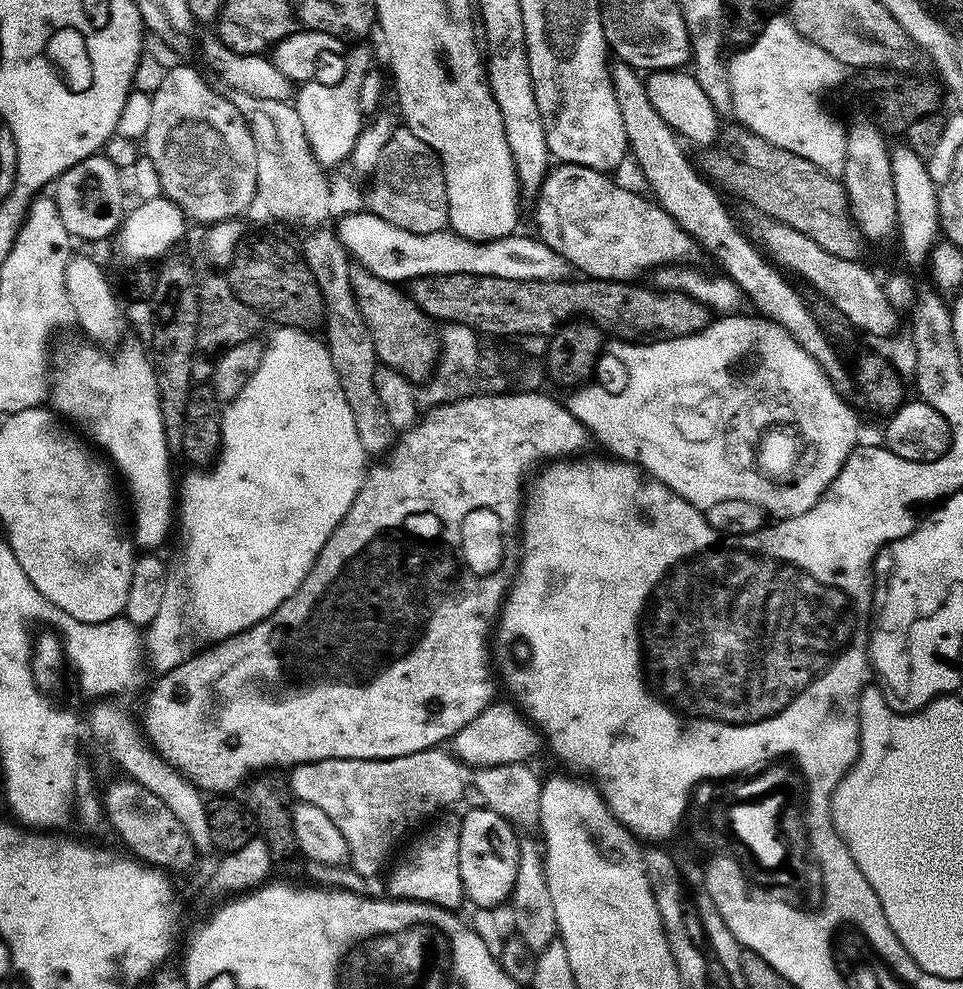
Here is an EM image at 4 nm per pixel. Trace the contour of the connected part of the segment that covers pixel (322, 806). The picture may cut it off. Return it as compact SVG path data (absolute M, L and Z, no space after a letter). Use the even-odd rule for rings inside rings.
M437 746L402 758L334 758L297 764L286 783L299 803L316 806L334 822L348 847L347 863L352 864L353 870L360 876L376 876L380 867L389 863L388 855L404 832L410 831L415 824L423 825L437 815L435 812L439 808L450 807L463 794L464 784L466 788L466 772L464 776L463 771L459 760Z

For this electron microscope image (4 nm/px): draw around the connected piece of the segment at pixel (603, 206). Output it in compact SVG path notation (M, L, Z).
M563 162L557 163L555 166L549 167L548 173L545 174L543 182L540 183L540 187L536 189L534 193L534 199L536 199L536 229L534 229L535 235L546 246L550 246L550 250L554 250L558 254L562 254L562 258L566 258L566 262L573 269L581 268L583 275L588 278L596 280L609 279L618 281L631 281L632 276L636 276L639 272L649 270L655 270L657 268L663 268L665 266L680 266L692 256L692 251L697 251L697 243L689 236L686 230L679 227L676 224L673 217L670 217L665 210L659 206L658 203L649 201L644 196L639 196L636 192L631 192L628 188L623 188L620 184L615 184L611 180L611 175L608 172L599 172L596 168L587 168L581 164L565 164Z

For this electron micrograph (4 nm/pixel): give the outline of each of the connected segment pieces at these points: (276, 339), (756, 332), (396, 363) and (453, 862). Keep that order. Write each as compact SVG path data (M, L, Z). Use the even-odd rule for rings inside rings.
M277 327L276 333L272 337L267 338L263 345L264 352L261 355L261 364L254 370L252 377L246 382L240 393L233 398L231 403L223 409L222 419L220 422L220 454L218 459L207 470L192 470L192 473L184 480L184 485L178 488L178 524L184 527L184 557L180 560L180 581L173 583L168 589L166 598L162 602L162 610L158 610L158 618L154 618L154 622L148 625L146 635L143 637L142 644L146 649L146 664L153 668L153 673L163 674L169 672L174 666L178 666L189 656L193 655L201 646L207 645L209 642L219 642L225 640L228 636L236 636L239 632L245 632L250 626L254 626L259 620L265 620L271 612L278 610L278 606L282 606L282 602L286 602L286 598L290 598L290 594L294 594L294 590L298 590L298 586L306 578L306 574L312 569L313 564L320 559L320 551L322 546L326 546L326 542L330 538L330 534L342 522L342 518L350 510L350 506L354 502L354 498L358 494L358 490L364 484L366 475L366 453L362 450L362 441L358 438L358 430L354 430L354 417L350 415L350 406L346 402L346 394L342 394L342 386L338 382L338 374L334 374L334 362L330 362L330 354L328 353L327 343L323 339L315 340L311 331L303 328L282 328Z
M741 314L721 315L719 318L713 319L711 323L708 324L707 327L701 329L700 332L696 332L690 336L674 337L669 340L653 339L651 342L613 343L612 356L621 364L622 367L624 367L624 372L628 375L628 381L625 382L624 389L622 389L621 392L607 392L606 389L599 388L598 385L592 384L593 382L588 382L583 386L577 387L575 391L573 391L576 393L574 393L569 400L566 400L566 407L570 410L570 414L574 414L574 418L578 418L578 422L582 422L584 429L594 437L595 443L597 440L598 443L605 444L605 446L612 451L609 453L611 453L613 457L627 460L629 464L634 464L636 467L644 469L648 475L654 477L658 482L665 484L670 491L674 494L678 494L686 502L693 504L695 508L703 510L710 506L714 506L714 502L741 500L742 502L754 502L754 506L763 508L765 513L772 518L783 518L785 516L806 514L806 510L810 510L822 498L822 494L828 489L830 482L834 482L834 478L842 470L842 466L846 462L848 455L851 454L853 448L857 447L858 440L856 440L856 431L859 430L860 424L856 421L855 410L847 404L849 401L835 392L834 386L831 385L826 374L823 372L822 367L814 360L814 358L810 357L809 354L806 354L806 351L802 350L802 346L800 346L798 342L790 336L786 329L780 325L776 325L770 320L764 319L764 317L759 314L751 314L752 316L740 315ZM748 352L756 352L756 357L752 360L752 369L750 369L749 372L739 372L739 370L736 369L736 360L746 359ZM672 374L674 374L674 376L678 376L678 378L682 380L682 384L686 384L686 382L690 382L690 384L700 384L704 390L708 390L708 392L704 392L704 400L712 400L712 402L718 402L718 400L732 400L732 398L726 398L726 394L722 394L722 392L728 392L728 396L730 396L730 394L736 394L736 392L740 394L740 390L744 390L746 394L750 392L750 396L754 396L754 398L746 400L746 406L752 406L752 402L754 402L754 406L756 406L754 414L748 414L748 428L746 430L738 430L738 428L734 428L734 430L730 432L730 434L746 434L746 438L724 438L722 442L718 442L718 444L720 444L720 448L722 448L728 456L722 456L722 454L710 454L710 456L718 456L720 460L730 458L732 462L744 462L744 464L748 466L748 480L728 478L728 476L724 476L724 474L714 474L714 472L710 472L710 470L708 470L708 466L706 466L706 462L704 462L702 448L692 448L692 446L690 446L690 444L686 444L682 438L674 436L674 422L672 422L672 420L668 420L666 416L662 418L662 406L668 406L668 404L662 404L662 400L670 400L670 384L668 384L668 378L672 378ZM764 422L768 422L768 425L771 427L774 426L774 422L784 424L784 426L790 430L790 434L792 434L792 454L794 454L796 458L792 458L792 462L790 462L788 470L784 470L784 472L780 472L780 474L774 474L774 472L766 470L766 468L762 466L762 460L760 460L762 446L758 443L758 437L754 434L754 430L759 426L759 424L764 424Z
M357 267L351 275L352 293L370 330L377 361L411 380L428 360L437 360L441 352L437 329L428 328L429 321L403 291L396 289L399 287L393 281L383 280L362 267Z
M455 819L439 820L432 822L437 822L437 824L429 823L423 829L425 832L409 846L408 853L396 865L394 865L395 863L391 865L391 868L393 867L392 873L388 876L387 895L389 897L397 900L421 900L424 904L436 904L440 908L449 910L456 910L460 900L462 904L465 894L462 886L462 876L458 874L458 834L460 833L460 825Z

